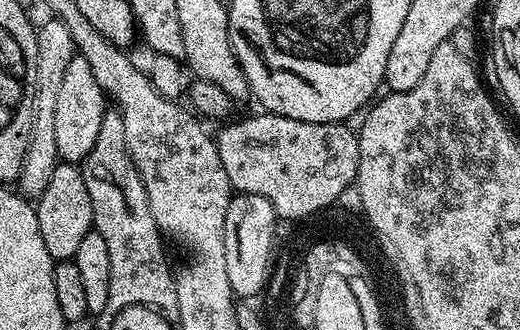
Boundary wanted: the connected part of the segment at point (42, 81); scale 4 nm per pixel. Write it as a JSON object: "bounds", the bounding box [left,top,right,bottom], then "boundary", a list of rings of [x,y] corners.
{"bounds":[17,17,76,200],"boundary":[[[47,17],[43,26],[37,27],[36,33],[36,88],[34,89],[34,107],[32,108],[32,124],[28,148],[24,152],[24,164],[20,168],[17,189],[27,199],[36,200],[48,188],[48,179],[58,167],[60,161],[56,152],[56,132],[52,129],[56,117],[56,96],[60,92],[60,84],[68,69],[68,64],[76,56],[72,32],[56,17]]]}

